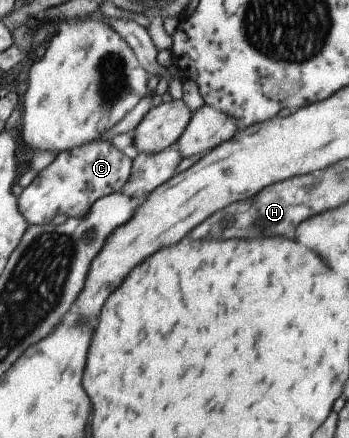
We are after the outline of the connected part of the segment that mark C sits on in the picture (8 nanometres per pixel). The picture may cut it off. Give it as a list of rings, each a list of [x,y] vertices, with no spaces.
[[[98,140],[60,152],[19,196],[22,215],[31,224],[41,226],[51,224],[60,214],[68,218],[83,218],[99,199],[120,192],[129,182],[132,170],[133,159],[109,141]]]

